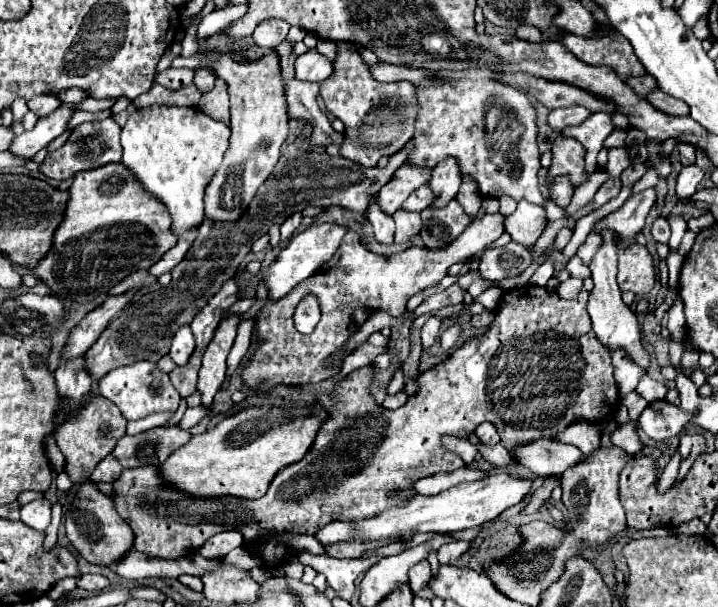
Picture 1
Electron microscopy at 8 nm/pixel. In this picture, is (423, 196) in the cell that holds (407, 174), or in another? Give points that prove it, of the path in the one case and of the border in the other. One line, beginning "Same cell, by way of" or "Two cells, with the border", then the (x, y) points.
Two cells, with the border (401, 208), (402, 203), (418, 187), (430, 182)

